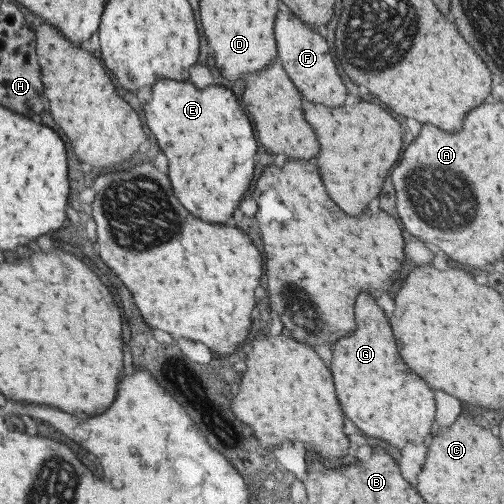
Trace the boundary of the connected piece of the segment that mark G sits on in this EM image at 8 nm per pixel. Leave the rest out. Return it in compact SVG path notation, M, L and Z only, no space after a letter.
M360 294L356 300L356 322L358 330L338 340L332 348L332 376L344 416L366 436L384 440L398 450L408 442L421 444L432 434L430 428L434 426L436 410L434 392L404 366L386 316L368 294Z

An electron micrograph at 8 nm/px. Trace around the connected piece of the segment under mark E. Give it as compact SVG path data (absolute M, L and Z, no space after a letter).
M161 78L152 90L152 100L146 103L144 111L146 126L156 136L160 150L168 158L168 178L172 182L172 190L180 204L198 216L204 222L228 222L228 218L236 212L240 200L244 198L250 182L254 178L254 156L256 156L256 138L254 128L238 104L232 90L222 86L208 86L198 89L192 81L172 82Z

